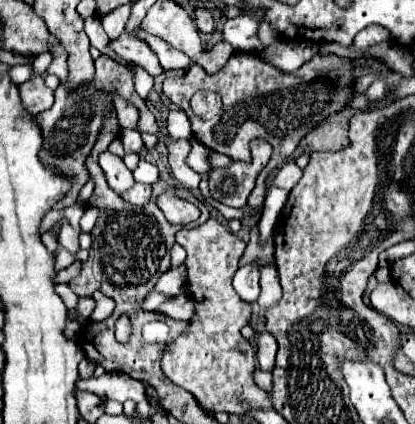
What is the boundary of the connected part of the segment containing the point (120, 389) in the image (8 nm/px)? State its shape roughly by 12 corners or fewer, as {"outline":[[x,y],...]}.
{"outline":[[122,373],[79,378],[76,388],[102,399],[136,403],[144,385]]}

